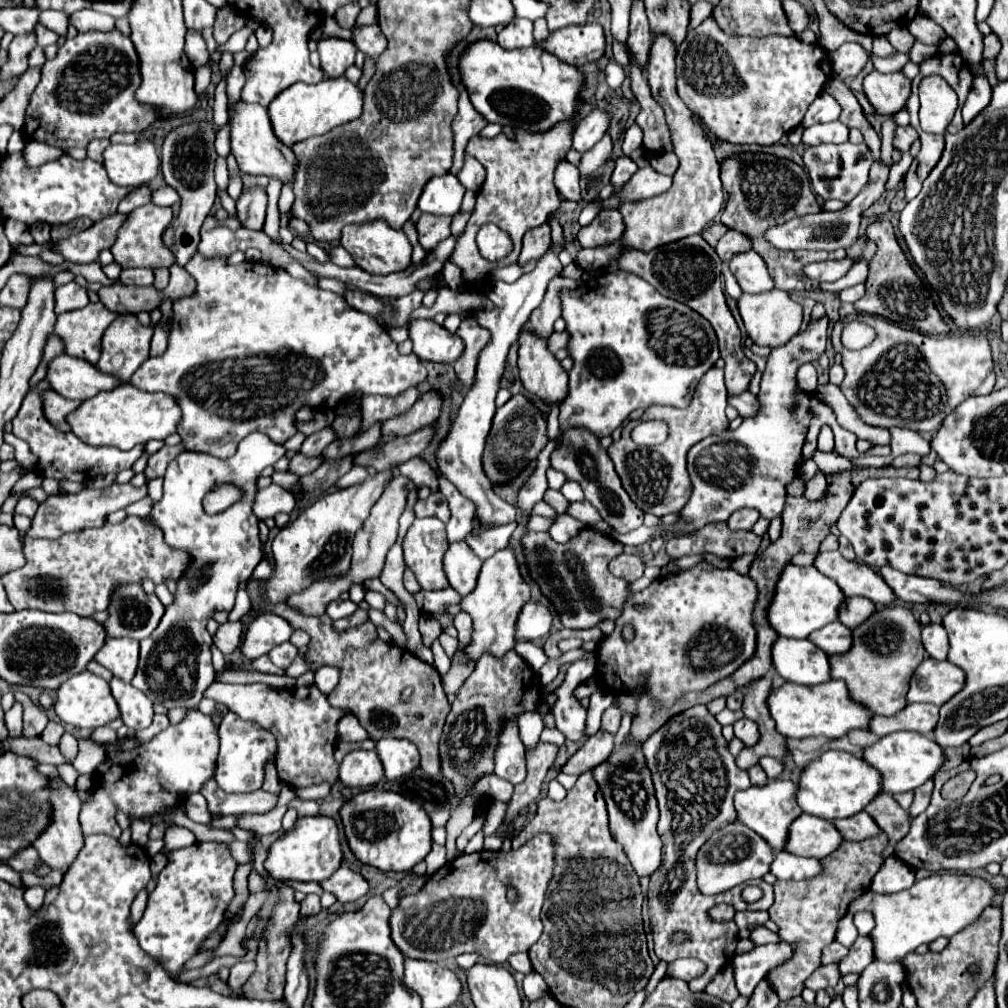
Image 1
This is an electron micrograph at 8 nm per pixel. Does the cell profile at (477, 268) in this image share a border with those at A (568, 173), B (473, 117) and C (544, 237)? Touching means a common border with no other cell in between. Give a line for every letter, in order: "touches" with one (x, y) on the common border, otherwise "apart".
A: touches (554, 178)
B: touches (468, 141)
C: touches (523, 236)

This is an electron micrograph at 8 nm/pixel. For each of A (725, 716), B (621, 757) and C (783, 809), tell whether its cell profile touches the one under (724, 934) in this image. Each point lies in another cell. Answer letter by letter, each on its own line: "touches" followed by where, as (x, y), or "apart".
A: touches (718, 721)
B: touches (657, 807)
C: touches (733, 800)

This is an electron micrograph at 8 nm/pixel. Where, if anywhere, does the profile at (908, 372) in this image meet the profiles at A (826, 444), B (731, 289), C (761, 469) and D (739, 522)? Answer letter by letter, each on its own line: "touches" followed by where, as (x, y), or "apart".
A: apart
B: apart
C: touches (828, 334)
D: apart

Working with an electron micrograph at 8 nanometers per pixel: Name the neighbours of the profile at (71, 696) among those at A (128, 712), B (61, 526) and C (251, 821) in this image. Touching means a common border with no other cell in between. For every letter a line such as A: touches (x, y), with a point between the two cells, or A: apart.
A: touches (114, 699)
B: apart
C: apart

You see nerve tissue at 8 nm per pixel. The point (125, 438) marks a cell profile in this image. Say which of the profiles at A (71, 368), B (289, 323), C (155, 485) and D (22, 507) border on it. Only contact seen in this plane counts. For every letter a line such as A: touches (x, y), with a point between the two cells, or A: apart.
A: touches (101, 391)
B: touches (164, 392)
C: apart
D: apart

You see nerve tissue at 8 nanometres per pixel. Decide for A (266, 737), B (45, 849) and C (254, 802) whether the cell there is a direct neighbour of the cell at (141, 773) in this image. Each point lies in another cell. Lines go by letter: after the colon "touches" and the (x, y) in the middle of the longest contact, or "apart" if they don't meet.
A: touches (217, 751)
B: touches (79, 821)
C: touches (205, 782)

